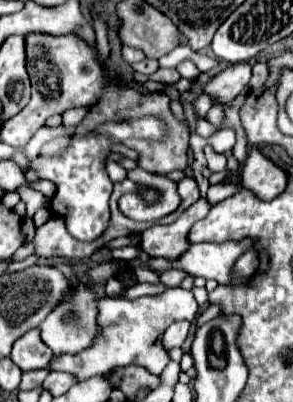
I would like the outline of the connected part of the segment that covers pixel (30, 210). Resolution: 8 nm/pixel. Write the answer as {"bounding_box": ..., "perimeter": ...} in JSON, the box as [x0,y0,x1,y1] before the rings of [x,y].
{"bounding_box":[17,187,47,218],"perimeter":[[[19,187],[17,192],[26,204],[26,217],[29,218],[32,218],[39,209],[43,208],[47,201],[47,197],[41,192],[28,187]]]}

